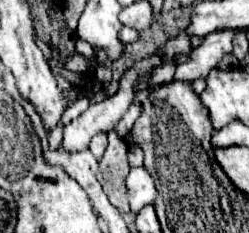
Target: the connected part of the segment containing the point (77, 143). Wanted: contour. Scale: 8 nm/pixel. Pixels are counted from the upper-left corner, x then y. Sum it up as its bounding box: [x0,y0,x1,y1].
[62,55,160,153]

